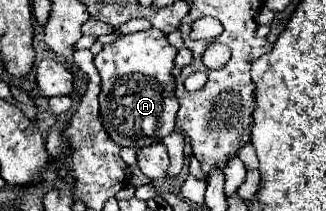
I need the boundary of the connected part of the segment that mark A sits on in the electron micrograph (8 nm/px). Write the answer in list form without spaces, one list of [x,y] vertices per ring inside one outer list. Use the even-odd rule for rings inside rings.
[[[156,28],[120,36],[114,44],[106,44],[94,58],[98,74],[102,78],[100,118],[104,130],[118,146],[134,150],[162,142],[174,132],[178,100],[174,96],[174,58],[178,50],[168,44],[166,34]]]

